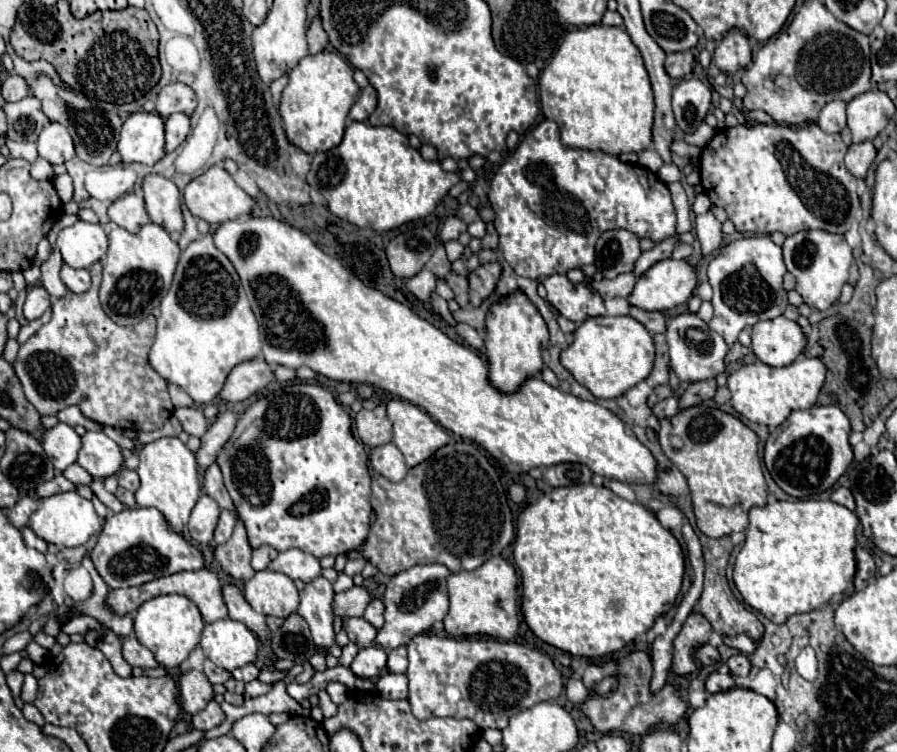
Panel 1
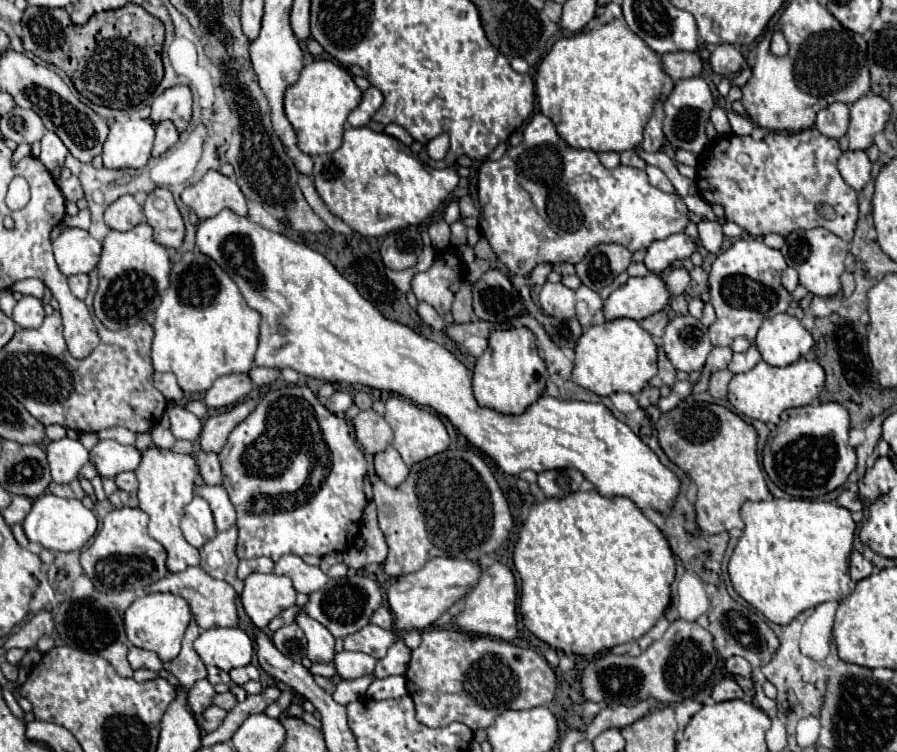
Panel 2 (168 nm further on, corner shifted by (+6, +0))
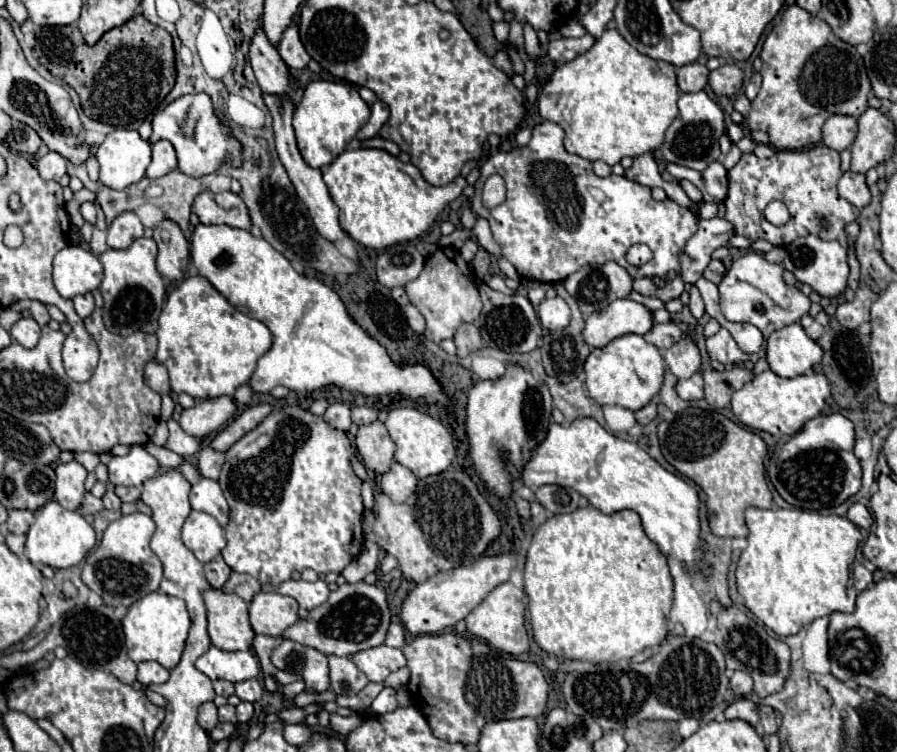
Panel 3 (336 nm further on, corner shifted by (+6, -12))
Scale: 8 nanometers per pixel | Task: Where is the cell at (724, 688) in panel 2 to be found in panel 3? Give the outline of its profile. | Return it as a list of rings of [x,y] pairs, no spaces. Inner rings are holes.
[[[740,697],[736,699],[734,703],[730,703],[724,711],[726,719],[744,719],[748,721],[750,725],[756,725],[758,723],[758,709],[756,709],[756,703],[746,699],[746,697]]]

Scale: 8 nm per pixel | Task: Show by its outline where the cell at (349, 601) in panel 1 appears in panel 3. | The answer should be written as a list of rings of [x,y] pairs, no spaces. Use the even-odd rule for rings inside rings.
[[[364,581],[344,583],[330,593],[328,601],[312,609],[306,619],[296,621],[288,627],[282,637],[298,641],[302,645],[314,647],[324,655],[354,655],[362,649],[378,647],[384,643],[386,629],[390,625],[390,609],[386,601],[386,591],[378,585],[368,585]]]

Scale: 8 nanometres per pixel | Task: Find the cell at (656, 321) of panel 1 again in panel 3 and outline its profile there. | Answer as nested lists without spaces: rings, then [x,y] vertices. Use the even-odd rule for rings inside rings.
[[[668,321],[668,323],[656,323],[648,335],[644,335],[644,339],[652,345],[656,345],[658,349],[666,349],[666,347],[672,347],[678,339],[682,337],[682,331],[680,327],[674,323],[674,321]]]

